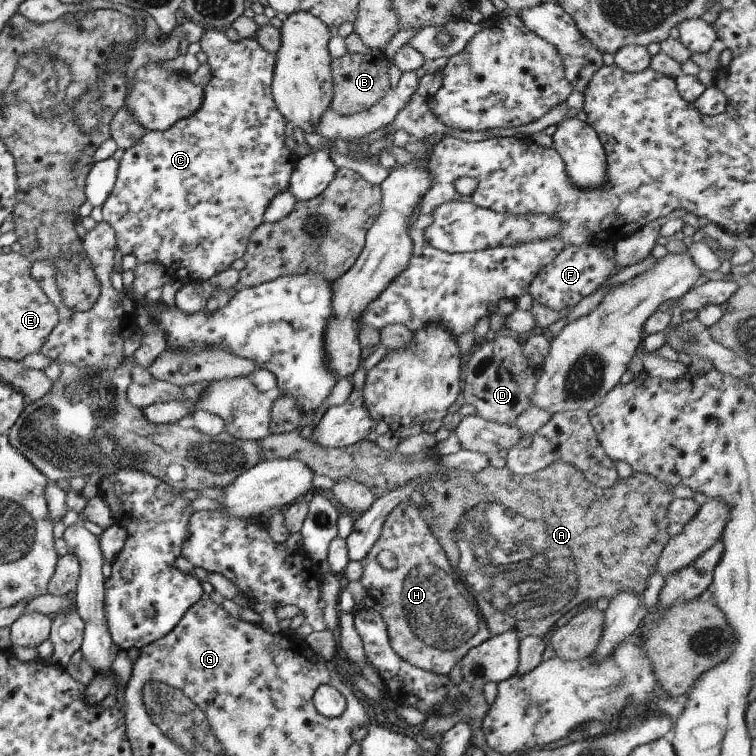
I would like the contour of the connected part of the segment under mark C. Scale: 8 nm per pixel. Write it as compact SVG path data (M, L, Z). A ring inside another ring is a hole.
M205 29L205 32L199 38L200 50L206 56L206 63L210 66L211 79L208 84L202 89L203 98L201 101L201 106L193 112L193 114L187 115L185 118L179 119L177 122L174 122L170 127L167 127L162 131L147 131L133 146L127 147L121 156L121 159L118 161L118 167L116 170L116 177L114 180L113 188L110 190L110 193L107 195L107 198L103 201L101 207L102 220L105 221L108 225L112 226L114 230L116 247L119 248L122 255L132 254L137 259L138 263L159 263L163 265L165 270L169 272L169 276L173 279L177 279L184 283L201 283L207 281L208 278L211 278L214 274L218 272L227 270L231 266L233 260L237 258L242 258L243 253L245 252L245 247L250 235L250 232L259 224L262 223L261 217L263 216L265 208L267 208L268 202L273 198L277 193L280 193L282 190L288 188L288 180L293 170L295 158L293 153L289 152L287 148L283 145L283 126L285 126L286 120L281 116L281 113L277 110L275 106L272 92L270 91L270 84L272 81L272 72L274 67L275 55L263 50L262 46L259 46L259 43L255 39L241 39L238 42L231 42L225 33L222 30L218 29Z

